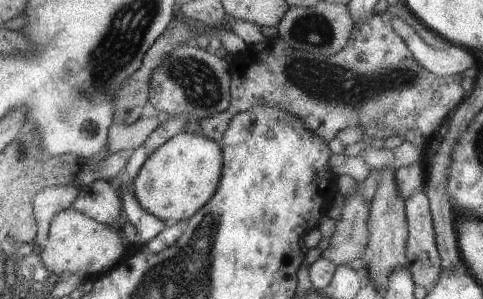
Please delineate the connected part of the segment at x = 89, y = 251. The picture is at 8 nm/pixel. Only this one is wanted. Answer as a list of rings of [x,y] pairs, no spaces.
[[[69,207],[58,212],[50,223],[46,244],[41,248],[40,252],[41,264],[42,267],[46,266],[47,270],[54,272],[54,274],[82,272],[87,278],[96,278],[110,270],[124,258],[126,245],[126,239],[120,230],[112,230],[108,225],[87,217],[82,211]]]

